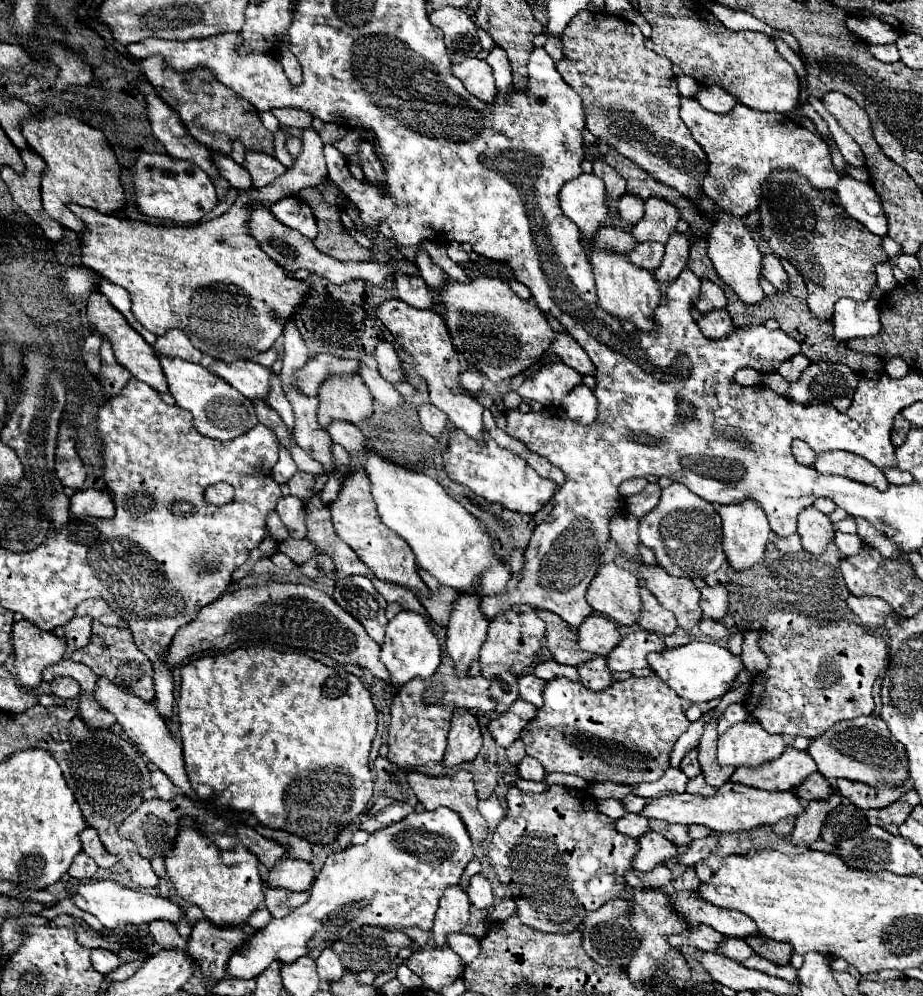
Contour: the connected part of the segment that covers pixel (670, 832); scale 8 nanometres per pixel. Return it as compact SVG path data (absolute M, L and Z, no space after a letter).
M667 825L667 829L663 831L663 835L673 841L675 845L683 847L689 843L689 835L687 835L687 827L685 825Z

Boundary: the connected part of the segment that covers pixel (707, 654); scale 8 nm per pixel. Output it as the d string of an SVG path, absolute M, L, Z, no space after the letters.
M693 641L689 645L665 649L661 653L649 653L647 663L663 683L667 683L673 691L677 691L679 697L691 703L707 703L711 699L721 697L731 689L731 683L735 681L737 673L745 669L739 657L731 655L725 647L719 647L717 643L709 641Z

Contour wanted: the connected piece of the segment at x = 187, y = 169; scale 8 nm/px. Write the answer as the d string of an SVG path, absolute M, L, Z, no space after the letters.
M139 153L135 161L133 185L139 213L153 219L195 225L217 205L217 193L211 179L199 167L195 167L195 163L175 159L167 153Z

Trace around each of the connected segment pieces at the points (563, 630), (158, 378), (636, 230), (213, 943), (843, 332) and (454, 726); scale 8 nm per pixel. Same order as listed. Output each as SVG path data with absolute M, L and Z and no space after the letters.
M535 609L535 611L545 621L545 647L551 651L557 663L577 667L579 663L585 663L595 657L593 653L583 651L579 647L575 627L571 627L569 623L565 623L559 615L551 611L545 611L545 609Z
M99 291L91 293L89 299L87 299L87 319L89 319L91 327L101 337L109 339L109 343L113 347L113 353L115 353L115 359L121 367L125 367L135 379L147 383L155 391L167 393L167 381L163 381L163 373L161 373L161 367L159 367L159 361L157 361L157 355L155 355L153 347L149 343L145 343L137 331L131 331L131 327L127 327L127 321L123 319L123 315L119 315L119 311L115 311L115 307Z
M649 197L649 201L645 201L645 215L633 227L631 233L641 243L643 241L667 243L677 221L679 221L679 211L673 203L659 197Z
M199 919L193 925L193 931L187 939L187 951L199 963L201 973L205 977L223 979L229 955L235 949L243 947L251 935L253 935L251 929L245 931L241 927L231 925L219 927L209 919Z
M839 299L835 303L835 337L839 341L855 337L871 337L881 331L879 309L875 299L853 301Z
M455 709L451 719L451 731L447 737L447 753L443 763L455 767L459 763L475 759L481 749L481 729L477 715L469 709Z

